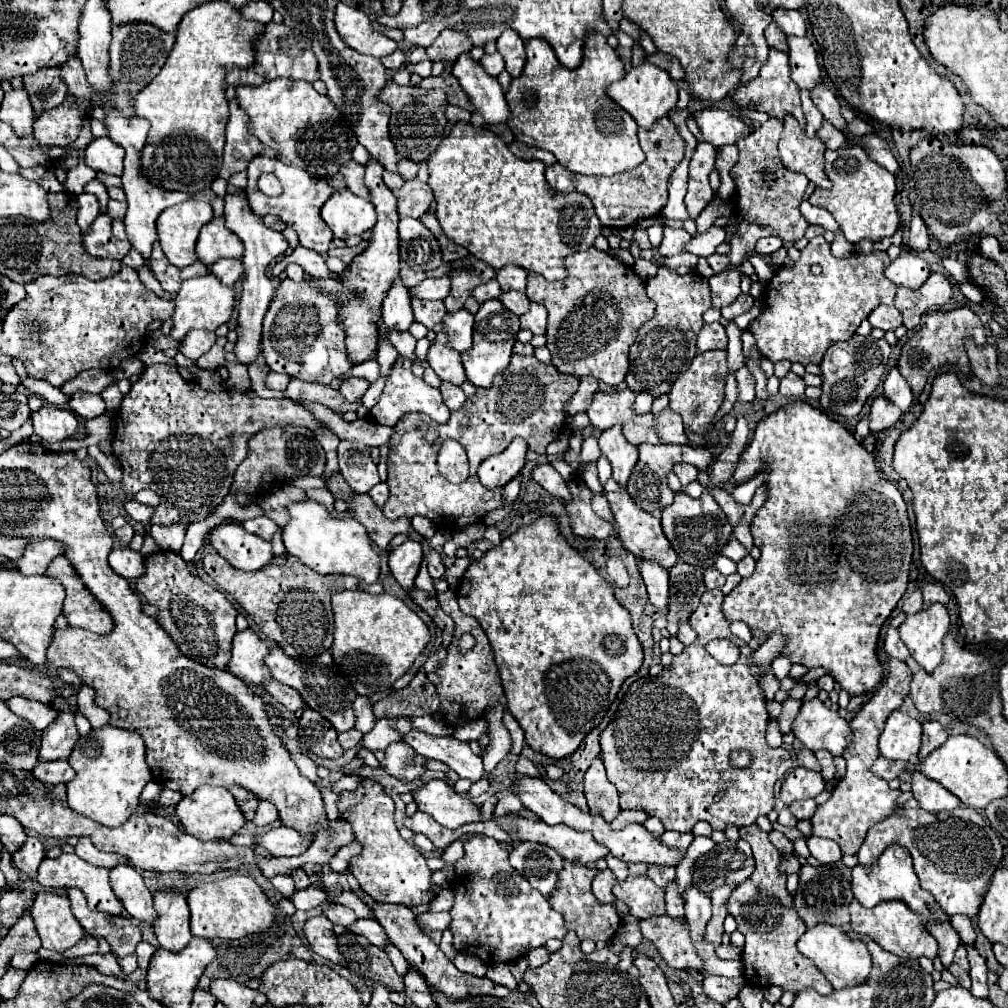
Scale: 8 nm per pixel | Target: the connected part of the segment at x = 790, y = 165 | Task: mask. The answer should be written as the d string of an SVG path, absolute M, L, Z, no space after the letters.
M784 117L784 131L778 143L778 151L786 169L806 175L812 183L816 183L816 187L832 187L824 173L826 145L818 135L808 137L794 117Z

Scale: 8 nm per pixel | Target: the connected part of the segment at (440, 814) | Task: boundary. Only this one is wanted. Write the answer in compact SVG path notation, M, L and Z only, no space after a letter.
M432 779L420 791L412 791L418 809L432 815L442 827L456 829L464 823L482 821L480 807L476 807L470 797L458 795L446 781Z

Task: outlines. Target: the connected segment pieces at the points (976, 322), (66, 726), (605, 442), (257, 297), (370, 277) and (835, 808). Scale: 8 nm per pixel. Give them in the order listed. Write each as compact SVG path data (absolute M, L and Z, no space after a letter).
M968 307L954 309L954 311L932 311L932 313L928 313L928 319L906 341L906 345L902 347L900 359L898 359L898 369L904 375L904 379L910 383L914 395L922 393L928 375L932 371L936 371L938 367L942 367L944 363L956 363L962 373L970 371L970 363L968 363L968 355L966 355L966 347L964 347L966 337L974 339L978 345L984 345L984 341L986 341L986 331L984 331L980 317L974 311L970 311Z
M60 713L52 725L42 731L42 747L40 747L40 761L58 761L68 759L76 741L78 731L74 725L74 713Z
M614 425L612 429L602 431L598 437L598 443L600 443L602 455L612 463L612 471L614 471L612 477L616 479L618 485L624 487L638 461L638 447L626 441L620 425Z
M226 195L224 197L226 205L224 205L224 219L226 219L226 227L236 233L240 237L240 241L244 243L246 251L244 251L244 257L242 257L242 263L246 267L246 273L244 273L244 281L242 281L242 295L240 295L240 305L238 305L238 327L236 327L236 333L238 333L238 341L234 345L234 353L236 353L236 359L238 363L242 365L250 365L258 353L260 353L260 337L262 337L262 319L268 311L268 305L272 301L272 295L274 295L274 285L272 281L266 277L266 267L270 265L270 261L278 255L282 255L286 249L288 249L288 243L286 239L282 237L282 233L266 227L262 223L262 217L256 215L246 197L244 195Z
M372 161L366 165L366 187L370 189L372 203L376 205L378 223L372 229L372 241L364 253L352 259L352 263L336 277L336 279L308 279L304 273L300 273L298 265L288 265L286 275L288 279L296 283L314 283L316 287L322 287L326 293L330 293L340 305L338 321L344 327L346 333L346 349L348 359L352 365L360 365L364 361L376 359L376 345L378 345L378 321L380 321L380 301L384 301L384 293L392 287L392 281L398 279L400 271L400 257L398 257L398 211L396 211L396 197L394 193L384 185L382 181L384 167L378 161Z
M892 657L886 661L886 673L888 673L886 681L874 691L874 695L868 699L868 703L856 713L856 717L850 723L852 731L854 731L854 739L844 749L844 759L848 765L846 775L836 783L832 797L824 805L820 805L816 815L812 817L814 835L834 839L840 845L844 855L858 853L858 849L866 837L866 831L896 811L894 803L900 795L900 791L892 791L884 779L872 775L872 771L870 771L871 764L880 755L878 742L880 733L884 731L884 721L908 697L910 681L912 681L912 671L908 669L908 665L904 661L898 661Z

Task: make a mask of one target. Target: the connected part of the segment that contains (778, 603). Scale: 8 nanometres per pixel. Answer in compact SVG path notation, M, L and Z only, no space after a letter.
M792 401L784 407L780 407L780 411L776 411L774 415L768 415L757 424L752 443L744 451L744 455L740 455L732 479L734 479L734 483L742 483L742 481L758 475L758 471L762 473L764 469L768 469L768 487L770 487L768 495L770 497L774 495L774 501L766 501L760 507L760 511L756 513L756 517L752 519L754 545L762 551L762 555L756 561L756 571L752 573L752 577L742 579L742 583L738 587L734 587L734 591L730 595L726 595L724 605L722 605L724 615L728 621L744 621L750 629L760 629L768 635L776 629L782 631L786 635L786 647L784 647L782 655L786 655L794 663L806 665L810 669L812 667L826 667L834 673L834 679L842 685L842 689L846 693L864 695L864 693L872 691L882 681L884 669L882 669L878 655L876 655L876 643L878 643L880 627L890 617L890 613L894 611L894 607L898 605L902 595L906 593L906 585L908 585L908 569L912 563L912 529L910 529L910 521L908 521L906 503L902 499L902 493L896 489L896 485L892 485L890 481L880 477L872 455L852 437L852 433L844 425L840 425L838 421L830 419L828 415L824 415L822 411L814 409L812 405L808 405L804 401Z

